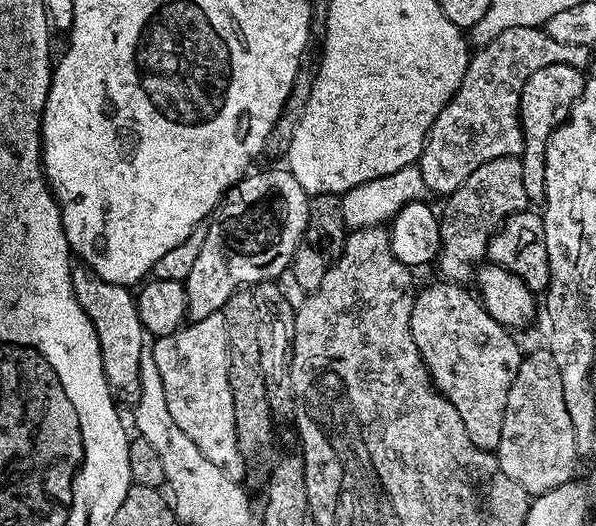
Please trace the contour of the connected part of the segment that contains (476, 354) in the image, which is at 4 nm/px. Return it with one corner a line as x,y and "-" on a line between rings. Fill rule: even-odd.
446,280
440,281
425,290
420,289
415,297
411,313
413,340
423,357
435,386
457,408
457,413
465,423
465,432
477,448
498,451
501,444
501,424
505,424
505,404
509,400
509,388
517,376
517,368
524,355
511,336
512,331
493,318
474,294
467,292
462,285

